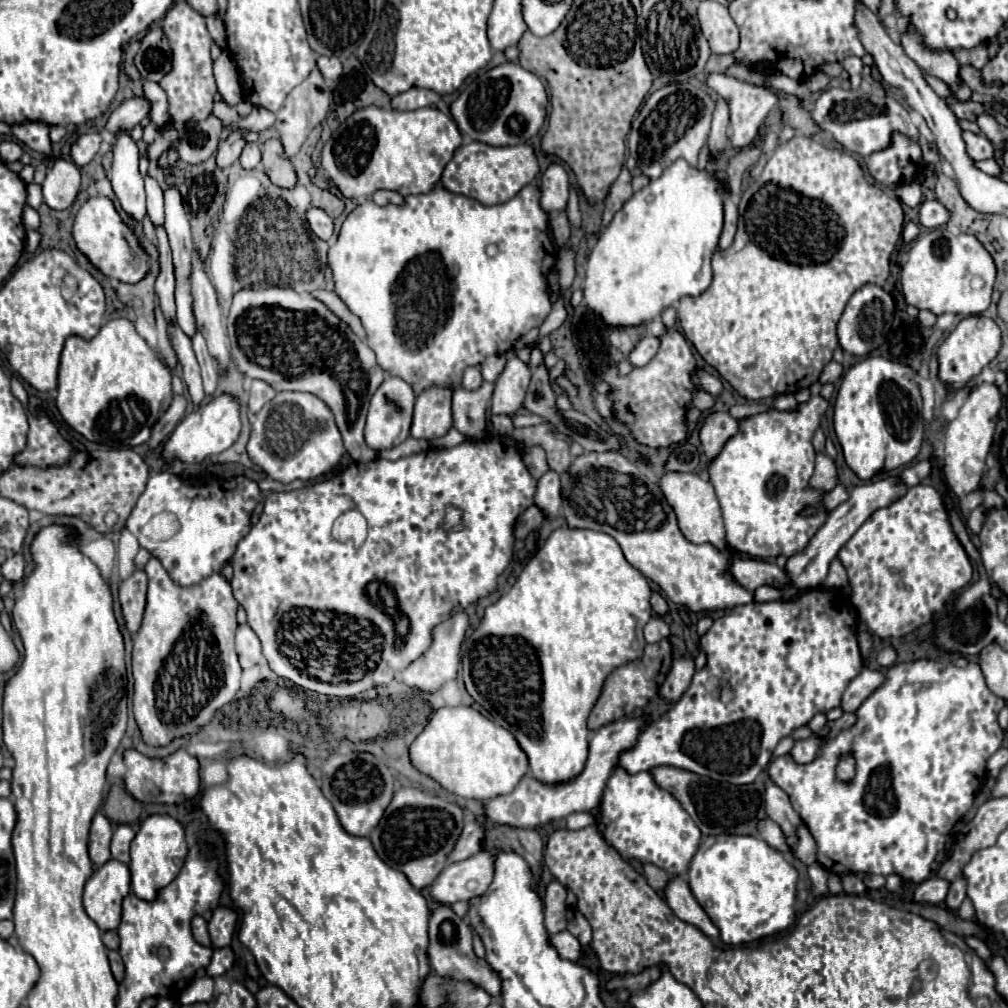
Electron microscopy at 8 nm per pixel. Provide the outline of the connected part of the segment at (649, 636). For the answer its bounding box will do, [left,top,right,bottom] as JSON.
[645,616,669,642]

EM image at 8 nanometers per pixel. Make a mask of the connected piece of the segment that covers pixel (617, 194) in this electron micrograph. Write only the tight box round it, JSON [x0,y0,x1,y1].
[601,168,629,228]

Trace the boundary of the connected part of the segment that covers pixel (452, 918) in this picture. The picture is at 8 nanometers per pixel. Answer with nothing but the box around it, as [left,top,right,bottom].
[429,906,501,998]

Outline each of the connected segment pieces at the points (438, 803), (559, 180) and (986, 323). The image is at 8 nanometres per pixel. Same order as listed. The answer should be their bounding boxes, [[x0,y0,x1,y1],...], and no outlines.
[[369,788,465,890],[541,164,569,212],[937,316,1001,392]]

